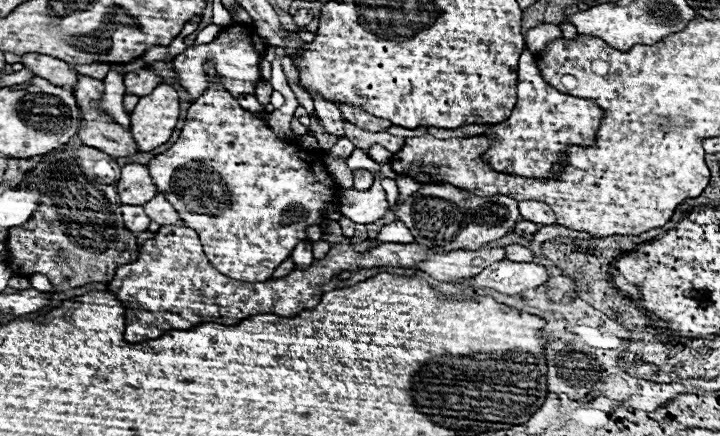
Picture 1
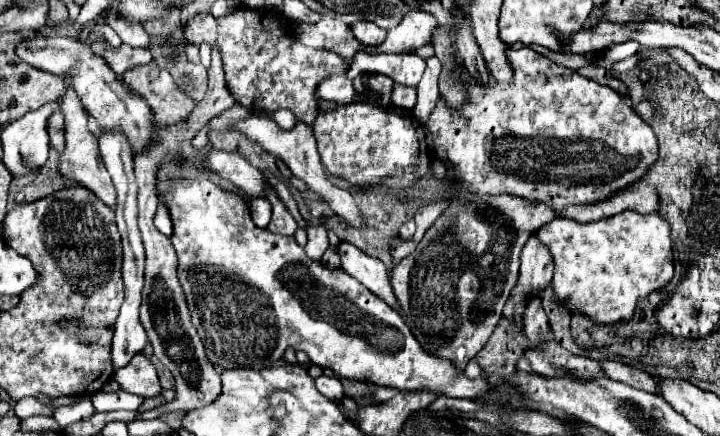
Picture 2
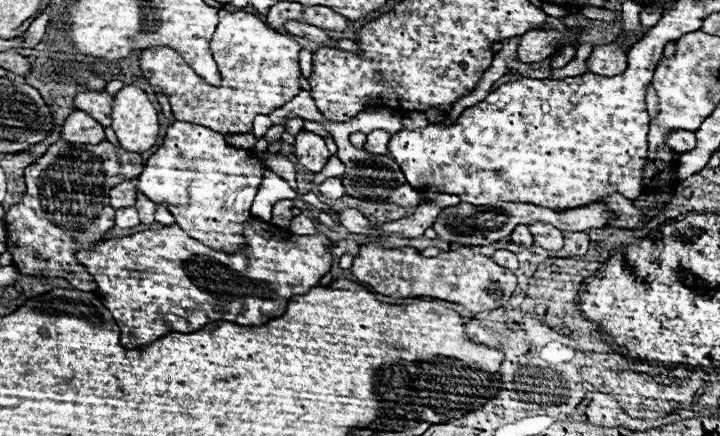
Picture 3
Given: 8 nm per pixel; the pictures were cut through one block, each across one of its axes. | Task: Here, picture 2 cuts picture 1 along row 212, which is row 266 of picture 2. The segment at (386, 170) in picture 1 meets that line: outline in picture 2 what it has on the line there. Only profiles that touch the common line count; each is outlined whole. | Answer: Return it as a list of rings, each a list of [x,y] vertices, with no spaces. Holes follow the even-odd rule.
[[[340,242],[336,252],[342,260],[342,270],[346,270],[350,276],[354,276],[358,282],[362,282],[368,290],[372,290],[376,296],[380,296],[394,310],[400,310],[396,296],[392,292],[392,286],[390,286],[388,270],[378,258],[366,256],[364,252],[360,252],[356,246],[352,246],[348,242]]]

